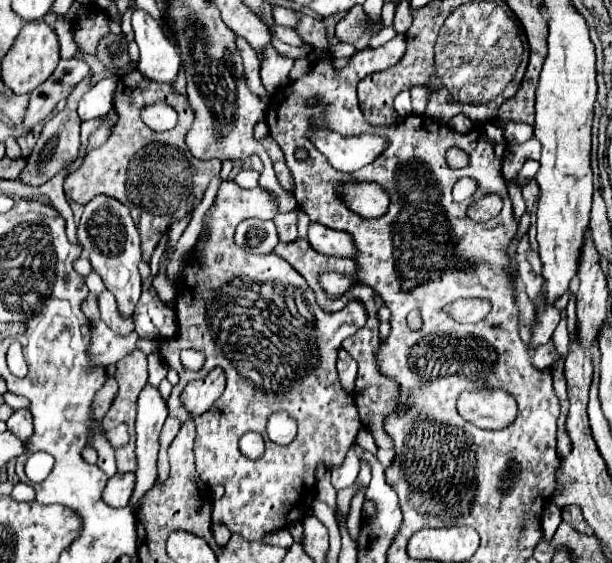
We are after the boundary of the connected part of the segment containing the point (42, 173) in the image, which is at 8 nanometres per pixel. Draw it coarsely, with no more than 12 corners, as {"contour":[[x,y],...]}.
{"contour":[[90,73],[44,125],[22,183],[44,185],[78,157],[80,97]]}

